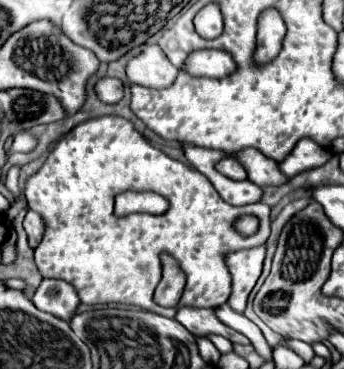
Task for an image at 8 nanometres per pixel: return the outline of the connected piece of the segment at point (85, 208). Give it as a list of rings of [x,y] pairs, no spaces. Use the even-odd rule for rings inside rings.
[[[100,116],[72,128],[56,144],[56,148],[48,154],[46,162],[27,182],[30,183],[30,209],[38,212],[46,224],[43,240],[34,249],[35,264],[42,278],[60,278],[72,284],[82,304],[134,304],[138,308],[156,312],[166,318],[174,318],[176,312],[184,306],[218,308],[230,296],[230,272],[226,266],[226,254],[256,248],[264,244],[270,236],[270,206],[262,202],[246,206],[226,204],[204,174],[150,146],[144,140],[144,136],[132,126],[132,122],[120,116]],[[126,190],[156,192],[170,202],[170,208],[166,210],[166,214],[158,216],[130,214],[126,218],[116,218],[114,198]],[[244,212],[252,212],[260,220],[258,232],[248,238],[240,236],[232,228],[232,220]],[[164,252],[168,252],[186,274],[186,290],[176,308],[162,308],[152,300],[154,288],[162,278],[160,254]]]

